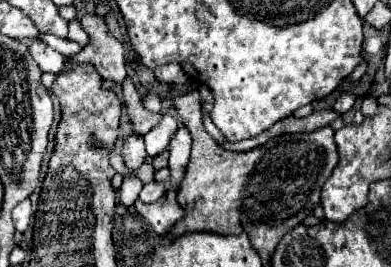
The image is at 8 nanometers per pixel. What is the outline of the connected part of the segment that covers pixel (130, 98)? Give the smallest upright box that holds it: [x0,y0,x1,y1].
[122,77,162,137]

